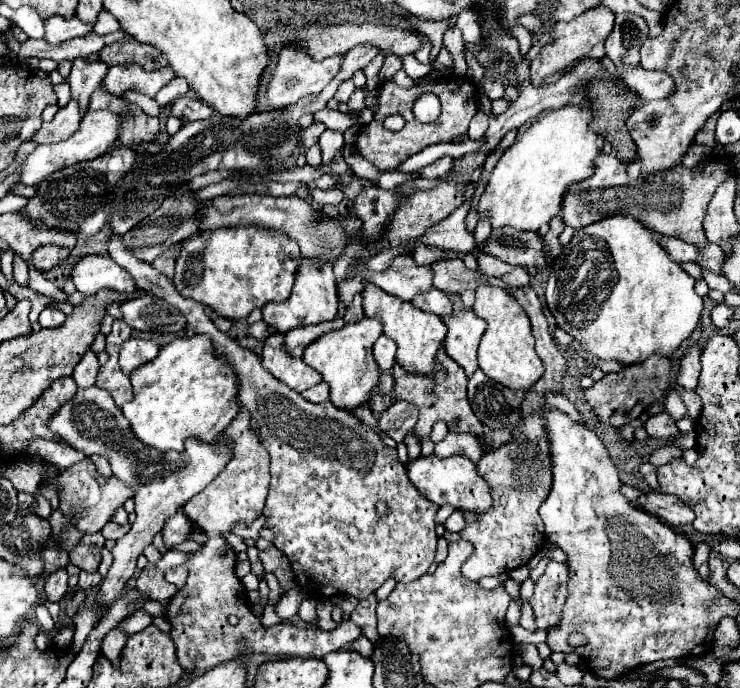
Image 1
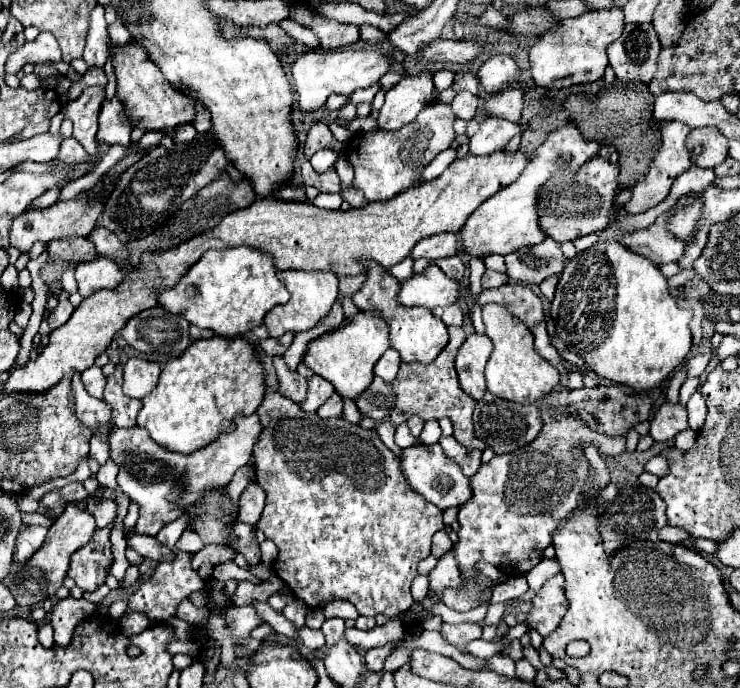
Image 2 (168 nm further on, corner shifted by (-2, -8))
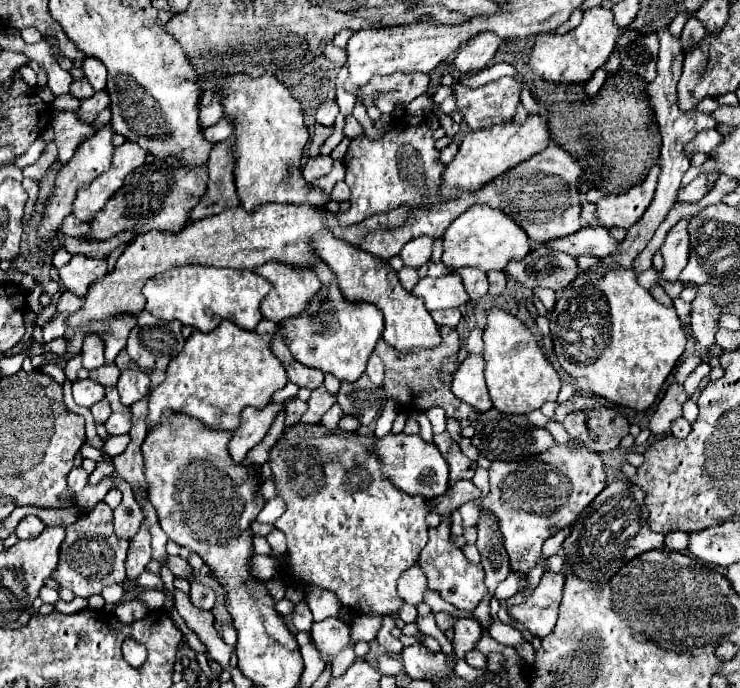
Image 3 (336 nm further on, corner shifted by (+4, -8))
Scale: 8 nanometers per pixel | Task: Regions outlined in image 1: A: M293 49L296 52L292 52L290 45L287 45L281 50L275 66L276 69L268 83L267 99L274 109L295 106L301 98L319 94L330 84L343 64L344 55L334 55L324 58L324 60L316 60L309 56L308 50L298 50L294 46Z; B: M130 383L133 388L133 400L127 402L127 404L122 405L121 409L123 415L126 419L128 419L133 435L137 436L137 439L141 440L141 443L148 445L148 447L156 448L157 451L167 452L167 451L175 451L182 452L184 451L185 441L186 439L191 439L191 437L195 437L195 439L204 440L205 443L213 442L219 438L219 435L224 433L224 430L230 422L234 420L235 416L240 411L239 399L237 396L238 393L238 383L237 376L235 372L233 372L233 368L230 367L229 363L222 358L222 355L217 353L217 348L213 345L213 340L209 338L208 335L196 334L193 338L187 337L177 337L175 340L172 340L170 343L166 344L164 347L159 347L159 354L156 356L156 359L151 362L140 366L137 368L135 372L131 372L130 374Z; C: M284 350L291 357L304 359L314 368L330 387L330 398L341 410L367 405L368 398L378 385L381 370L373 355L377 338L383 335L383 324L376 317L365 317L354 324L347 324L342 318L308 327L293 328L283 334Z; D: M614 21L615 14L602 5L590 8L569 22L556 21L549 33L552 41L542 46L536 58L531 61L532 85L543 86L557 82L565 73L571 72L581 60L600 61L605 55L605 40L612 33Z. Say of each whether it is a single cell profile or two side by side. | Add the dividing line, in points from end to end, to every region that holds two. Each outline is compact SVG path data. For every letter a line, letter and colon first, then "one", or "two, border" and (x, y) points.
A: one
B: one
C: two, border (345, 323), (338, 329), (325, 331), (318, 335), (304, 349), (303, 358)
D: one

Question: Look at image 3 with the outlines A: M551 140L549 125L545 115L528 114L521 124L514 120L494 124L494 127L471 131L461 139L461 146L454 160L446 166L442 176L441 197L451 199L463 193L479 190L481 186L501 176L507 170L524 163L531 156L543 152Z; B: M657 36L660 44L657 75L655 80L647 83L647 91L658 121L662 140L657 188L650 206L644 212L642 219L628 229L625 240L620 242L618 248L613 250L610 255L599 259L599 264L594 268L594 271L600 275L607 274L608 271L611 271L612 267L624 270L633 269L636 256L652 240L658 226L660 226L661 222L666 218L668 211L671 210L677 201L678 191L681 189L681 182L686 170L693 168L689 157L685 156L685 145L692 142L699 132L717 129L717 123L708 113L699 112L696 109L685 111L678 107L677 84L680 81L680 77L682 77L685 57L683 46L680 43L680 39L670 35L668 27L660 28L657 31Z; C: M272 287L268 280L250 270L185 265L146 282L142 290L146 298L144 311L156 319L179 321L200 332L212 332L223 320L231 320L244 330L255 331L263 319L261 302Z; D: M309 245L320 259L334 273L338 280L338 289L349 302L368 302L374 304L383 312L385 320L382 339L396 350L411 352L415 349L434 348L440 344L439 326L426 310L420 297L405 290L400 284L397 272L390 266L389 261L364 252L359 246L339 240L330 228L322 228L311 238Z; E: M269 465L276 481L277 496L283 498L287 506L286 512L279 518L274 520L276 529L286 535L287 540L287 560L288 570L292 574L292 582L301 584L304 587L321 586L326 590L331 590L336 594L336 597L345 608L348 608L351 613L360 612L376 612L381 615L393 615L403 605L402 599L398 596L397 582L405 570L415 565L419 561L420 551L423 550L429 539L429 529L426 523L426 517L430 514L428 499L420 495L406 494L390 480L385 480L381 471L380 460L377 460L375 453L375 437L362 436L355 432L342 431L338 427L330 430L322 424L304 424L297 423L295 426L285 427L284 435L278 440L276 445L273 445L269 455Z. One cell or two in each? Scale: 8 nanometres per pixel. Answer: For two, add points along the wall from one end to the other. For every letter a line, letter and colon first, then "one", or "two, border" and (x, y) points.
A: one
B: one
C: one
D: one
E: one

